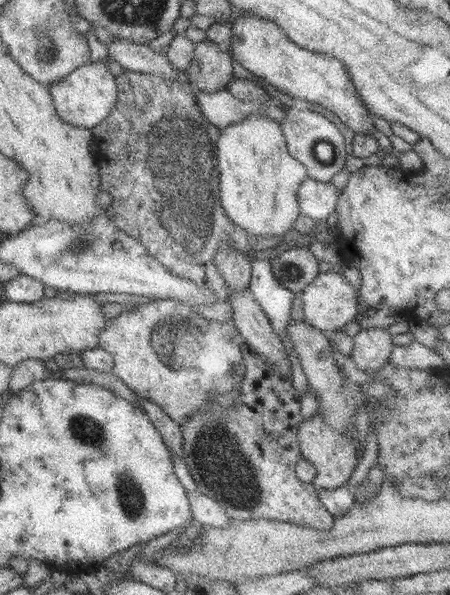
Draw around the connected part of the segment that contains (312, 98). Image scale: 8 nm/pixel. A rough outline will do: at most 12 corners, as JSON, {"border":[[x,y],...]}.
{"border":[[236,18],[231,56],[294,99],[375,135],[341,60],[274,22]]}

